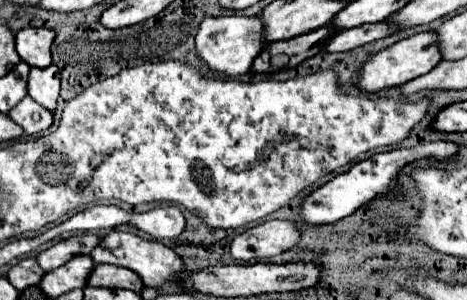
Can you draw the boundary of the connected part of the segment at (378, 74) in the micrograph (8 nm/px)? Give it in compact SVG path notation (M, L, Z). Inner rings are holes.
M417 33L413 37L407 37L379 53L375 53L373 57L369 57L357 75L357 89L367 91L367 93L377 93L383 89L391 89L397 85L403 85L419 75L425 75L427 71L431 71L431 67L435 67L441 61L439 49L435 45L435 35L433 33Z

